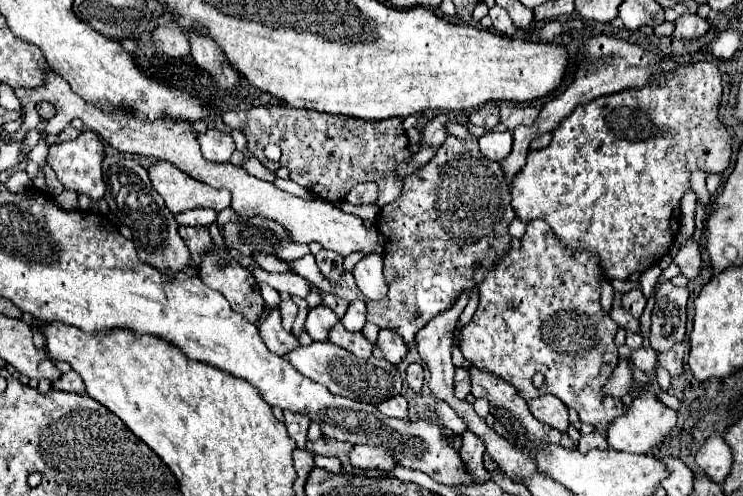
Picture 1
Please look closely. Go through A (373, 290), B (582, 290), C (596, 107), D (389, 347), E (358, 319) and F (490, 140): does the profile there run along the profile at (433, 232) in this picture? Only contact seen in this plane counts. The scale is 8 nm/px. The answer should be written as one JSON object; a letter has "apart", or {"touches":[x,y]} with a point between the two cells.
{"A":{"touches":[384,281]},"B":{"touches":[488,268]},"C":{"touches":[511,200]},"D":{"touches":[397,333]},"E":{"touches":[366,311]},"F":{"touches":[484,154]}}

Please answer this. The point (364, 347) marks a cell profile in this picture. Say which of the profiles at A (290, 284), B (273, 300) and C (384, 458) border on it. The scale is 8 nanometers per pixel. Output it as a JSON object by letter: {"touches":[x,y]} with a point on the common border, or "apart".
{"A":"apart","B":"apart","C":"apart"}

